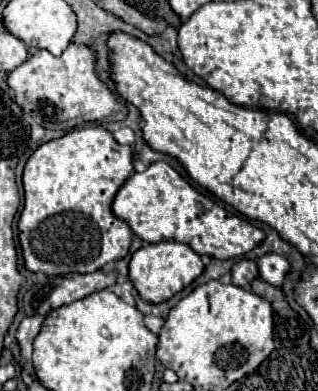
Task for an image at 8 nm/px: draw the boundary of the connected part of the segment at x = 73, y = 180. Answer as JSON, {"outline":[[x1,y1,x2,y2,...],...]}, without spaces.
{"outline":[[102,126,72,130,62,138,42,144,24,166,24,210,18,220,18,238,24,254,24,264,30,272,44,274,88,274,96,272,108,262,120,260,130,250,132,230,114,216,112,202,116,192,132,176,132,148,114,142,114,136]]}

